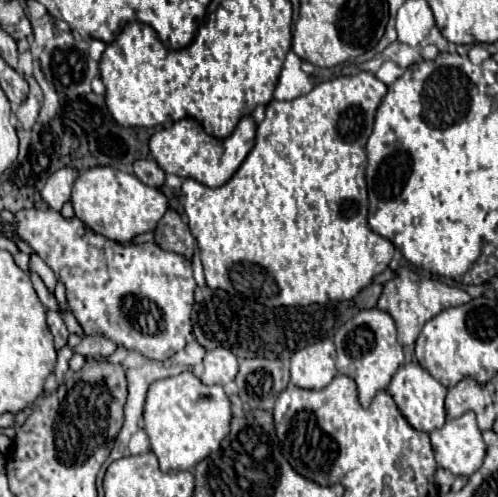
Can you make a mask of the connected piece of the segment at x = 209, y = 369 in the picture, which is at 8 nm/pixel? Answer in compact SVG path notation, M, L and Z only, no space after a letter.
M226 348L208 350L204 356L204 372L200 376L202 384L228 384L238 372L236 356Z

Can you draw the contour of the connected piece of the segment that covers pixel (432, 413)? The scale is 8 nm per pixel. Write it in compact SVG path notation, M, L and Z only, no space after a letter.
M410 362L410 364L402 364L398 368L398 372L394 374L390 386L388 386L390 396L396 400L400 412L404 414L404 418L422 432L432 432L436 428L442 428L442 424L446 422L446 410L444 410L444 398L446 398L446 388L434 380L430 376L430 372L426 372L418 362Z

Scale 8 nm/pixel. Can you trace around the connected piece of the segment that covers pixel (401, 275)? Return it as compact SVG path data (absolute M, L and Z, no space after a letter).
M398 268L394 272L394 278L384 284L382 296L378 300L378 308L388 312L396 320L397 340L402 346L406 346L406 344L412 344L418 338L424 324L430 318L434 318L438 312L442 312L444 308L450 308L450 306L466 304L470 300L472 298L458 286L450 286L442 280L434 282L434 280L424 278L422 274L418 274L410 268Z

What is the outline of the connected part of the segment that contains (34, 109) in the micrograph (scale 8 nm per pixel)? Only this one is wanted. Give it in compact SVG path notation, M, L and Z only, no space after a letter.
M24 76L24 78L30 84L30 92L28 92L26 100L20 104L20 108L16 110L16 118L20 120L22 128L30 130L38 118L38 110L40 110L40 102L42 102L42 90L40 90L38 82L34 80L34 76Z

